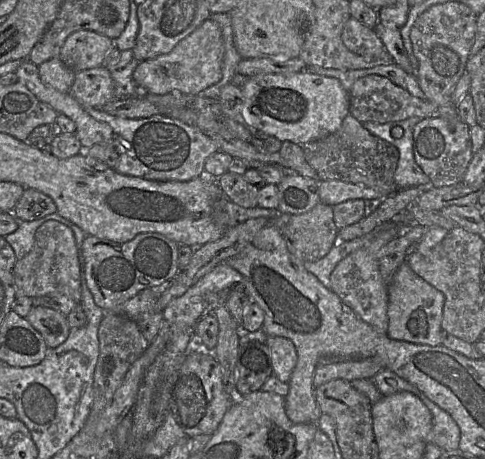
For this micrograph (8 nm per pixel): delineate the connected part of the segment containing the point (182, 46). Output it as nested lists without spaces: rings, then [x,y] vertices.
[[[210,18],[182,39],[169,53],[139,62],[133,79],[141,93],[198,95],[222,77],[224,43],[220,26]]]

